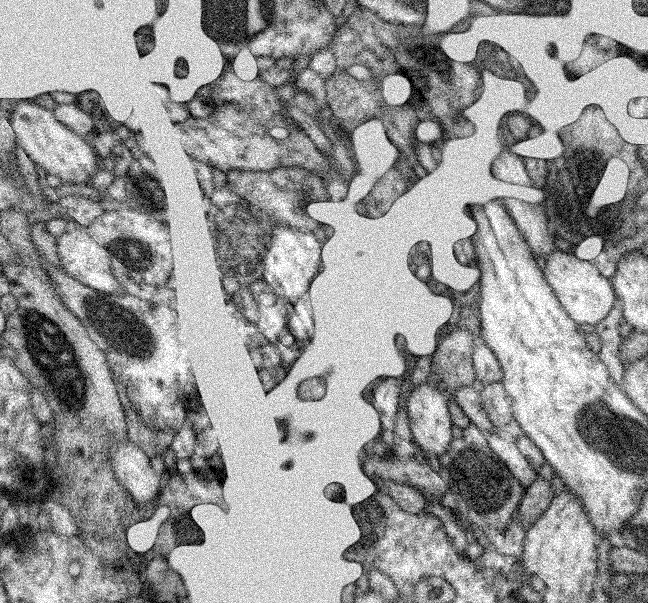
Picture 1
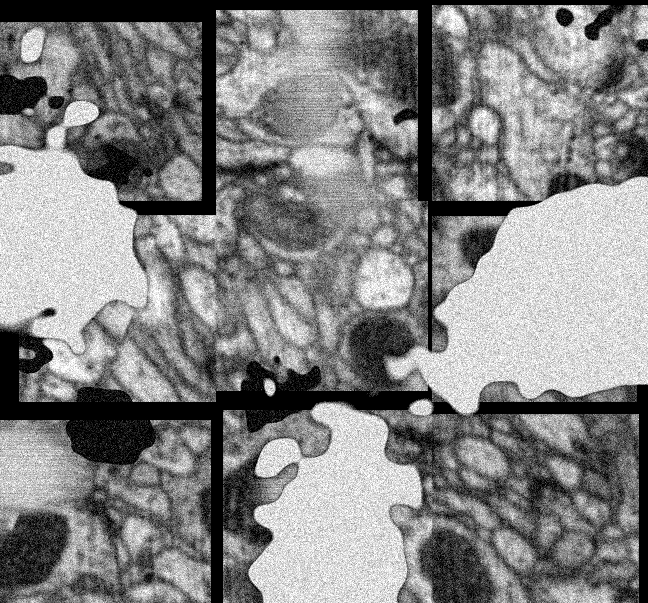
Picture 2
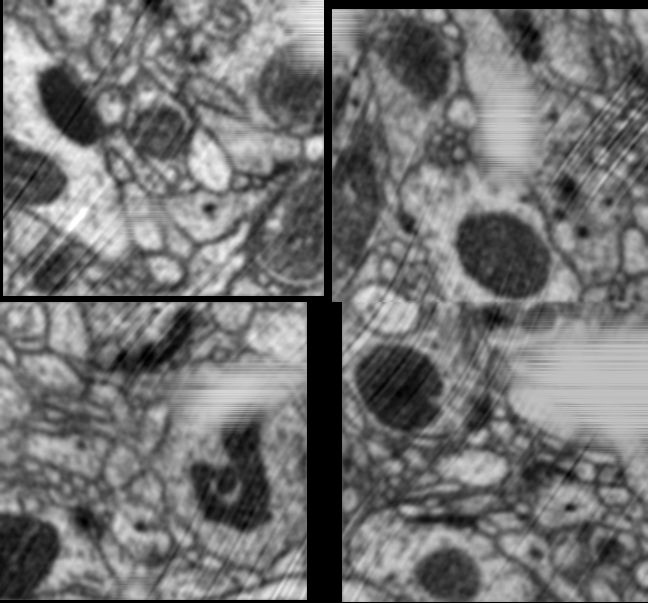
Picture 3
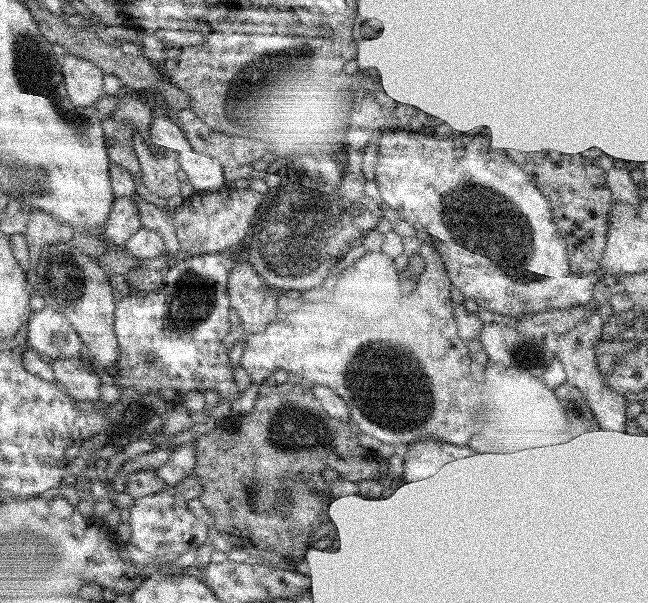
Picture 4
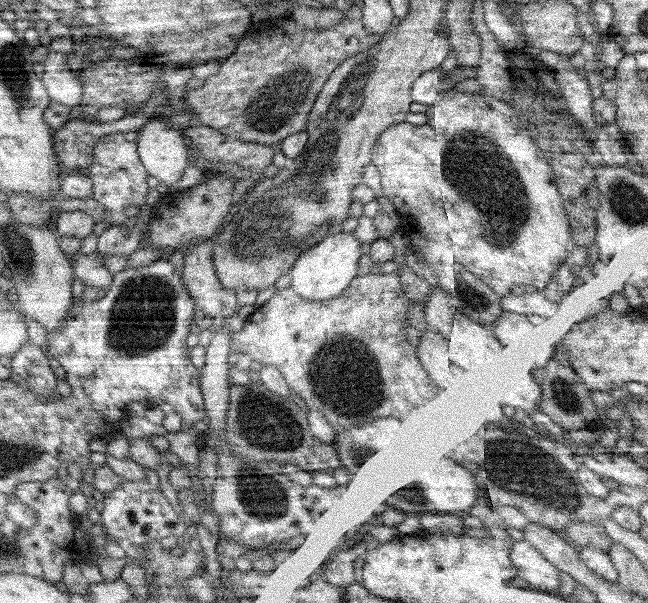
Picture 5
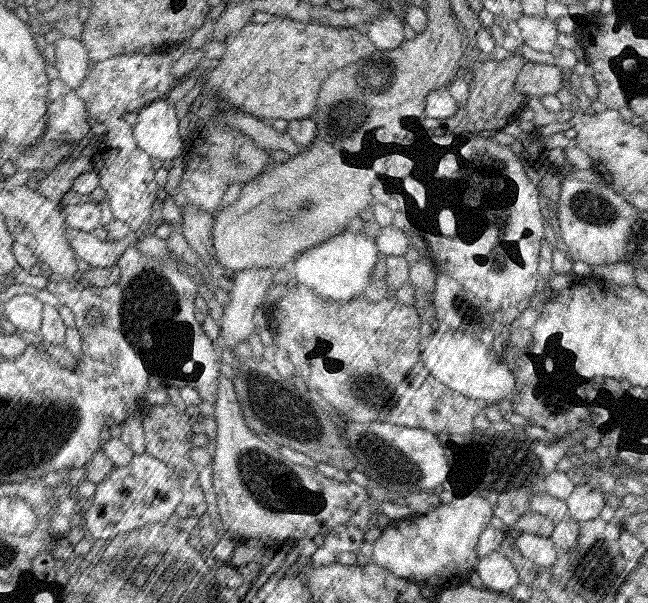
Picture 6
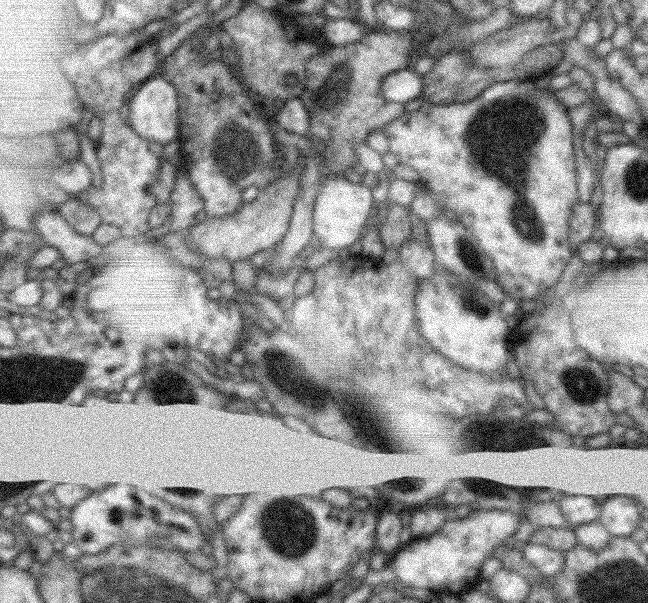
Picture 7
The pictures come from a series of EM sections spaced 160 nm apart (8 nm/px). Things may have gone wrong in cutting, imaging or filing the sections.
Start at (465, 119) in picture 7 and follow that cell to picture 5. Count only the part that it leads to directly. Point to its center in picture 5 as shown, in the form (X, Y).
(466, 166)

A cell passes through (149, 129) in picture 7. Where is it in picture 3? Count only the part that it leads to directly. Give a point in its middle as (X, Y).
(208, 165)

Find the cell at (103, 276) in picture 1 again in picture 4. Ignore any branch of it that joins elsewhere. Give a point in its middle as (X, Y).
(575, 348)

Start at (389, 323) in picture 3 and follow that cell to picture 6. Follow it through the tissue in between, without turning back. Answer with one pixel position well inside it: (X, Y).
(338, 271)

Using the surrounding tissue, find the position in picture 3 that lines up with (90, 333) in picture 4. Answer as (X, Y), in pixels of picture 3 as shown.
(48, 312)

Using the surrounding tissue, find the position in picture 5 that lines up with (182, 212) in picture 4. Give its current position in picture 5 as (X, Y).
(152, 214)

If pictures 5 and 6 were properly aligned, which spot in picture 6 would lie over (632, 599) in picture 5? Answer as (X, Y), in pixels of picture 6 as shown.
(586, 590)

